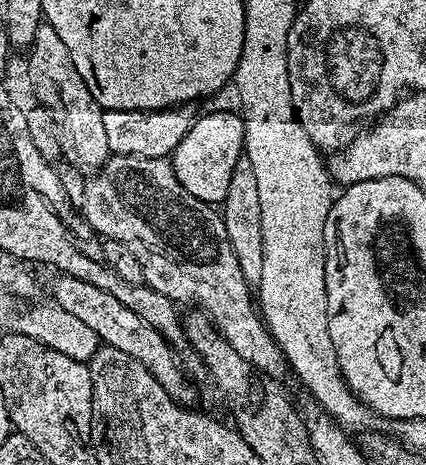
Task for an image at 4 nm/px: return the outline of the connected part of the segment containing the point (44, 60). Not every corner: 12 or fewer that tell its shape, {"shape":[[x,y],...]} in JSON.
{"shape":[[41,22],[26,52],[35,102],[63,158],[99,171],[112,155],[62,37]]}

